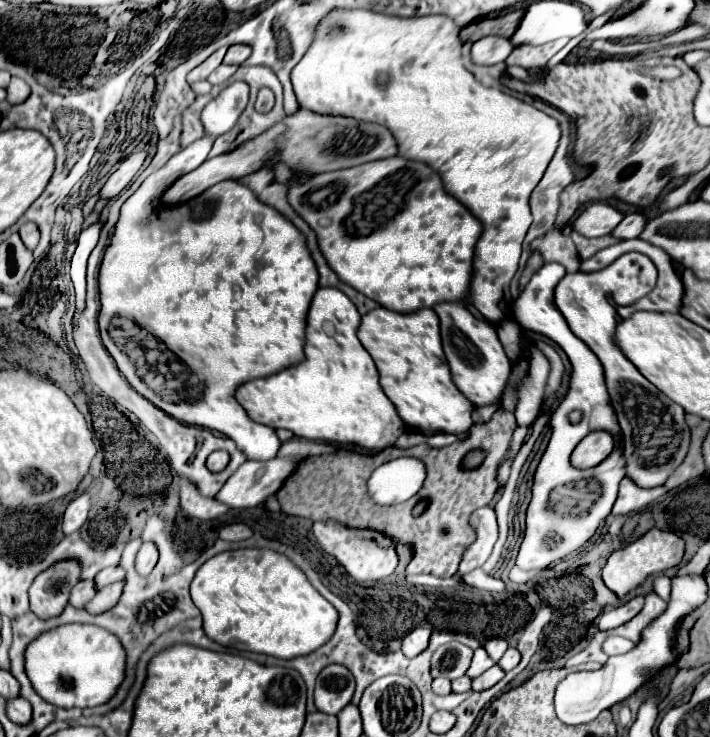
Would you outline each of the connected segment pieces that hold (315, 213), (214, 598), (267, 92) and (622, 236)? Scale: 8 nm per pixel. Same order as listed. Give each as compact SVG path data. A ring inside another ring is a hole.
M382 158L346 170L314 174L306 182L294 178L284 166L274 168L276 182L286 184L290 206L312 226L328 266L338 278L394 312L432 308L446 300L464 300L472 276L474 246L480 238L480 222L456 198L444 192L440 174L432 168L402 158Z
M270 548L220 552L206 560L190 584L190 596L204 618L204 632L222 646L296 658L322 646L336 630L336 610L284 554Z
M262 88L258 92L258 100L256 100L256 110L260 112L268 112L274 106L274 92L270 88Z
M628 214L628 216L624 216L622 218L622 222L610 232L614 238L618 238L618 240L628 240L628 238L638 238L638 234L640 234L640 230L644 228L644 222L646 222L646 218L642 216L642 214Z

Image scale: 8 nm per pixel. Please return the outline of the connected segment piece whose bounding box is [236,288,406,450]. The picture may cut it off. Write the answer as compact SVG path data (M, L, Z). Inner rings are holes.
M320 288L314 294L314 300L308 310L308 328L306 328L306 360L290 366L268 378L258 378L246 382L238 388L236 398L248 410L250 418L272 428L288 428L298 438L308 438L316 442L332 444L358 444L368 450L384 450L392 446L400 434L406 432L404 420L398 416L396 406L384 394L380 386L380 376L374 366L372 356L360 344L356 330L360 326L360 314L346 294L332 288Z

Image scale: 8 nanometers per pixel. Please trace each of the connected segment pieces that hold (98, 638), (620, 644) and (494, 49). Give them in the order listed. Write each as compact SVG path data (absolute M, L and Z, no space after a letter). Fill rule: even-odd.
M62 624L42 632L24 650L24 670L32 688L58 708L92 708L108 702L124 680L124 648L104 628Z
M608 636L602 644L602 650L608 654L608 656L614 656L614 654L622 654L622 652L628 652L632 650L632 642L626 640L626 638L620 638L620 636Z
M486 36L472 46L472 60L482 66L500 64L508 58L508 54L514 50L512 42L504 36Z

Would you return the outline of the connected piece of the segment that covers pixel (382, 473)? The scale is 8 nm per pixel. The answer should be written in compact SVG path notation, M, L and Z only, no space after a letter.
M404 456L378 466L368 480L368 494L374 502L392 506L412 498L424 484L424 462L414 456Z

